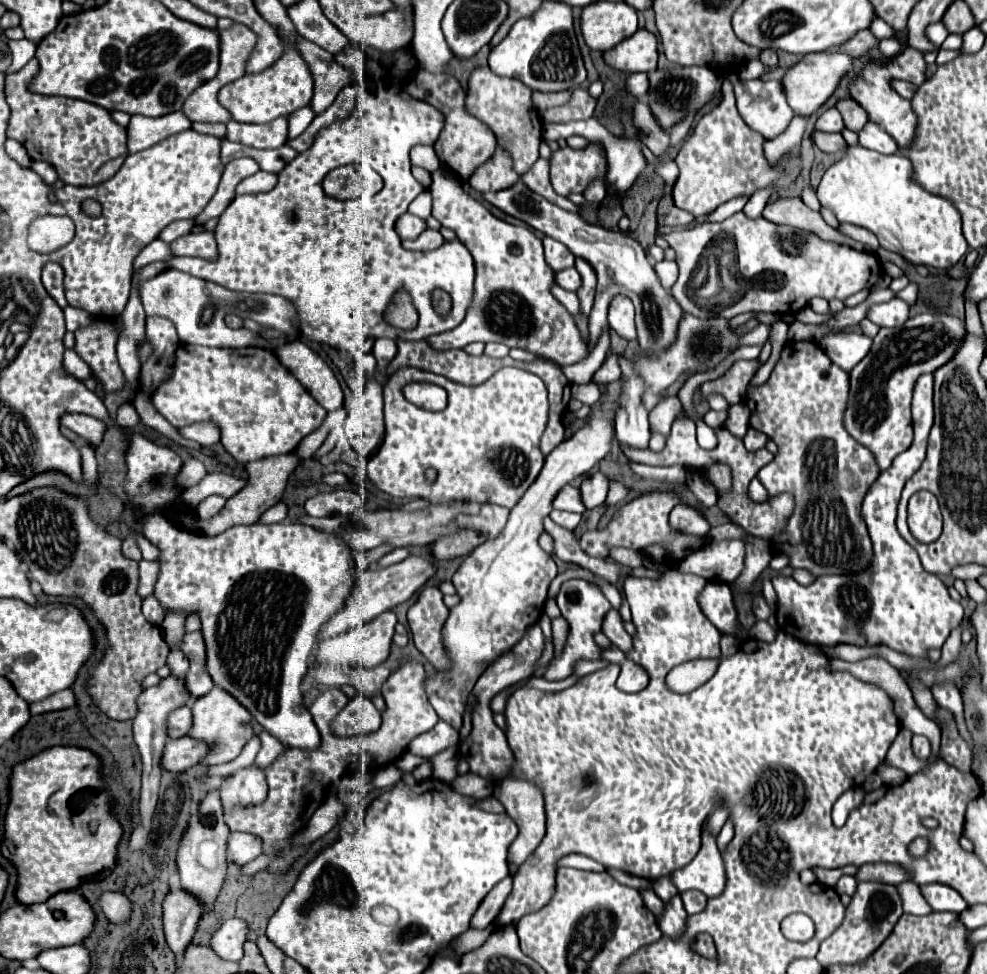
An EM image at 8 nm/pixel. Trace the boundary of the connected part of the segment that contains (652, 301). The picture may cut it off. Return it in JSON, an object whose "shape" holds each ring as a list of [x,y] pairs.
{"shape":[[[518,180],[512,188],[498,190],[498,192],[486,192],[482,194],[484,200],[500,208],[502,212],[526,222],[534,230],[542,232],[544,236],[550,236],[570,248],[574,256],[580,256],[592,264],[592,268],[598,274],[598,290],[596,290],[596,300],[594,308],[590,312],[590,348],[596,346],[600,332],[606,324],[606,314],[608,306],[614,296],[622,294],[628,296],[634,302],[636,308],[636,328],[638,328],[638,344],[644,350],[662,350],[670,346],[676,338],[676,328],[682,318],[682,308],[678,308],[678,302],[674,302],[674,296],[670,296],[670,290],[660,284],[660,278],[654,270],[654,262],[650,260],[648,252],[630,238],[624,232],[614,232],[602,226],[588,224],[582,220],[578,214],[566,212],[554,204],[550,204],[544,196],[538,196],[536,192],[530,192],[522,180]]]}

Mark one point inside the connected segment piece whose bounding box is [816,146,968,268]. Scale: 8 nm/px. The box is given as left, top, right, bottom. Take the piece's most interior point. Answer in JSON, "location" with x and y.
{"location":[866,188]}

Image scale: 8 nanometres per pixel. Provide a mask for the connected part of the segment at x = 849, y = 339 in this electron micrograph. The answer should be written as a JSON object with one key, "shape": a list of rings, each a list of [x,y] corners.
{"shape":[[[840,332],[840,334],[826,336],[820,342],[820,346],[834,364],[850,372],[870,352],[872,338],[860,332]]]}

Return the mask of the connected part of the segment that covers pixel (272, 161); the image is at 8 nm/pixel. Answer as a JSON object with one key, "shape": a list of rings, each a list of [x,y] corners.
{"shape":[[[238,146],[238,156],[250,156],[258,162],[258,166],[264,170],[264,172],[272,172],[272,174],[278,174],[286,162],[290,162],[292,158],[298,156],[296,150],[292,150],[290,146],[280,146],[280,148],[274,148],[274,150],[256,150],[256,148],[246,148],[246,146]]]}

